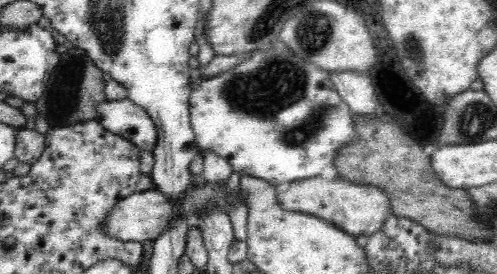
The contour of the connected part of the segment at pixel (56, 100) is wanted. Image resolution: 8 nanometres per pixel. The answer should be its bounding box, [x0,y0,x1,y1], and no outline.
[35,47,106,127]

